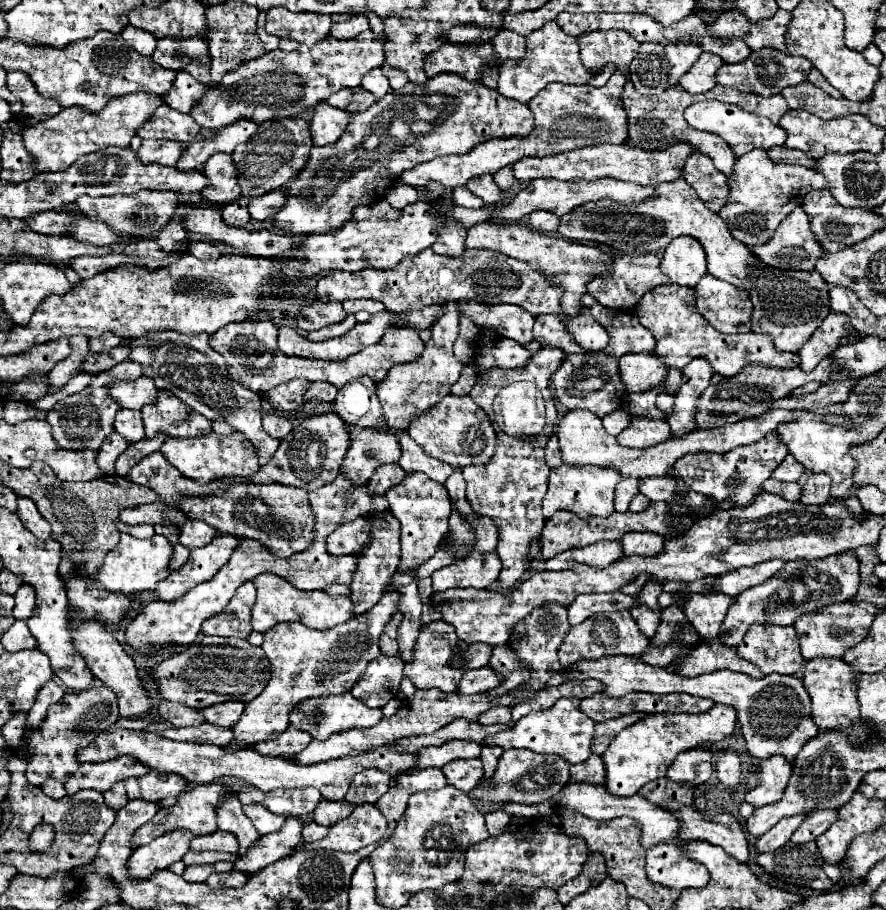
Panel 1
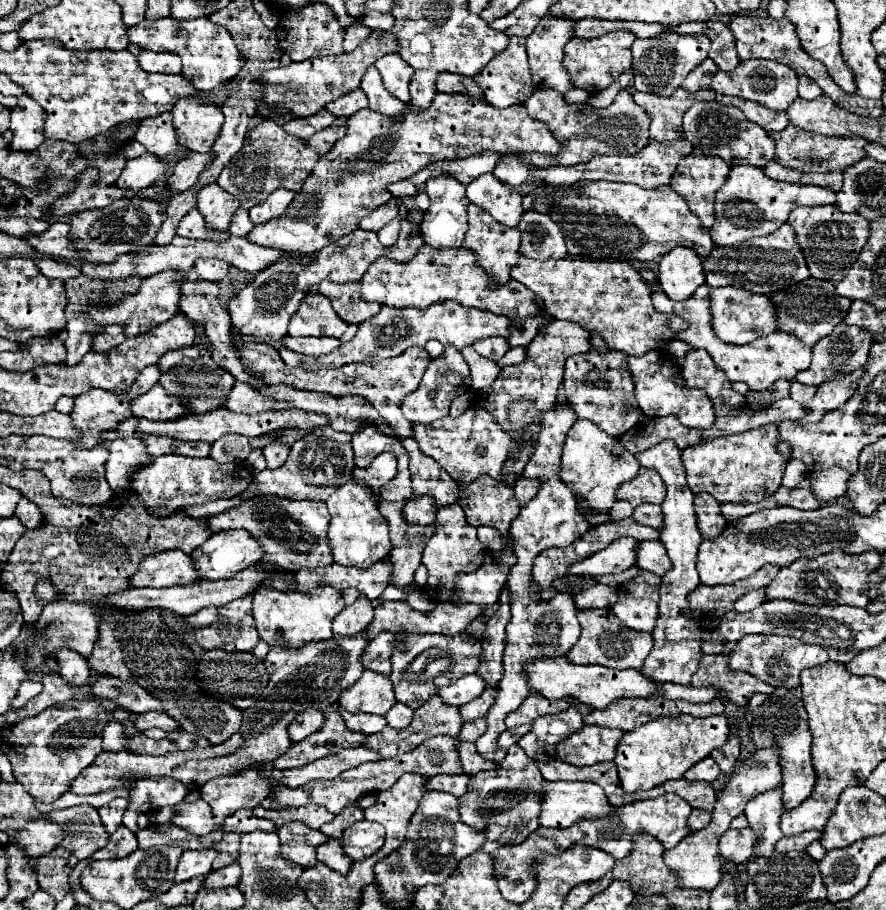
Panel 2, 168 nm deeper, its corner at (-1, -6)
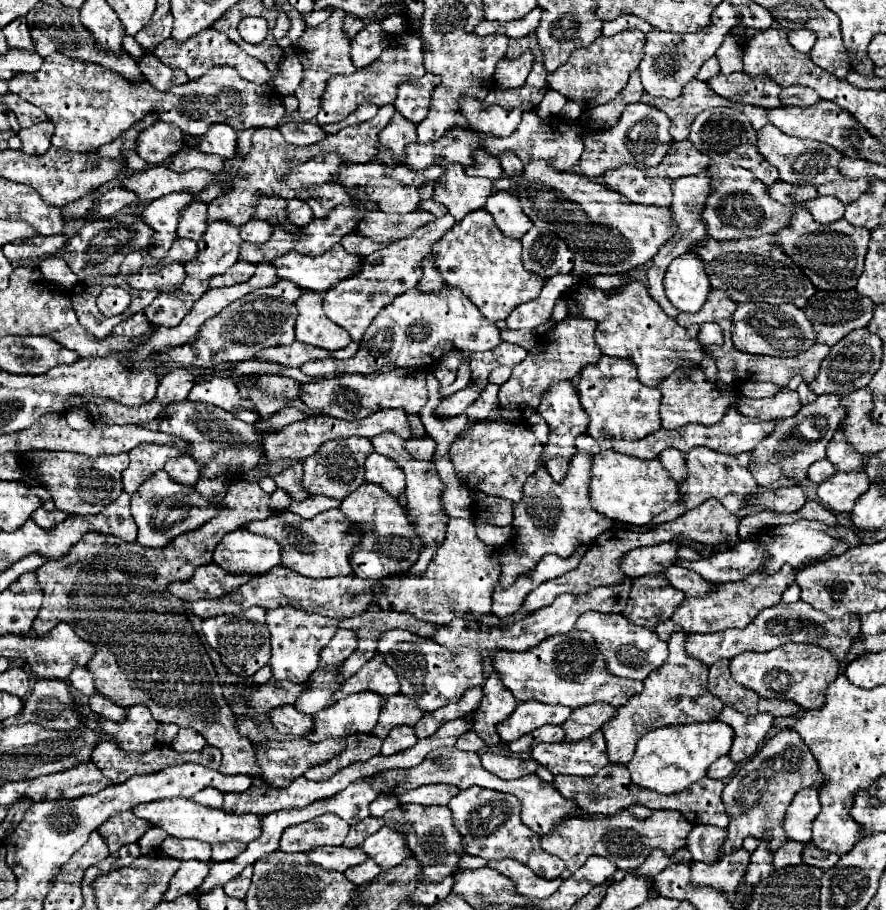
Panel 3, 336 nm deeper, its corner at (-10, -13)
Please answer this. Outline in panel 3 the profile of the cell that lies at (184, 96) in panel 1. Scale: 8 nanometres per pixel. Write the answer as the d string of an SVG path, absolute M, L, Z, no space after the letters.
M214 124L204 134L198 150L216 154L222 160L234 158L236 156L236 132L230 126L226 126L226 124Z

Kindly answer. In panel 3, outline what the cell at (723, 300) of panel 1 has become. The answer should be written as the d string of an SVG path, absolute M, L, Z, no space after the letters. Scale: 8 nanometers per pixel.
M738 304L732 316L732 342L734 348L748 354L760 356L798 356L814 346L814 328L810 328L810 320L806 320L804 310L794 304Z

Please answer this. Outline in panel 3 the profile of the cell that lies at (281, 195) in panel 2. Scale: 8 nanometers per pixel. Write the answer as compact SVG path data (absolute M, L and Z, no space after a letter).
M298 198L288 202L286 212L288 212L288 220L296 226L306 226L306 224L310 224L310 220L314 220L314 214L312 214L310 206L306 206L306 202L298 200Z

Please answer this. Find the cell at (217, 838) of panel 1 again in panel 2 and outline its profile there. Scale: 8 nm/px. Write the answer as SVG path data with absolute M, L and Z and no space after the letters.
M201 849L201 851L183 851L177 873L175 873L175 883L205 875L211 871L211 863L217 857L215 849Z

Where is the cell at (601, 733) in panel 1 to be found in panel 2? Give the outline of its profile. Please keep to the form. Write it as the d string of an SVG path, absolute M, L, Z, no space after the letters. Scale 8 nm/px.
M585 725L561 743L557 757L577 767L613 761L621 737L621 729L597 729L597 725Z

